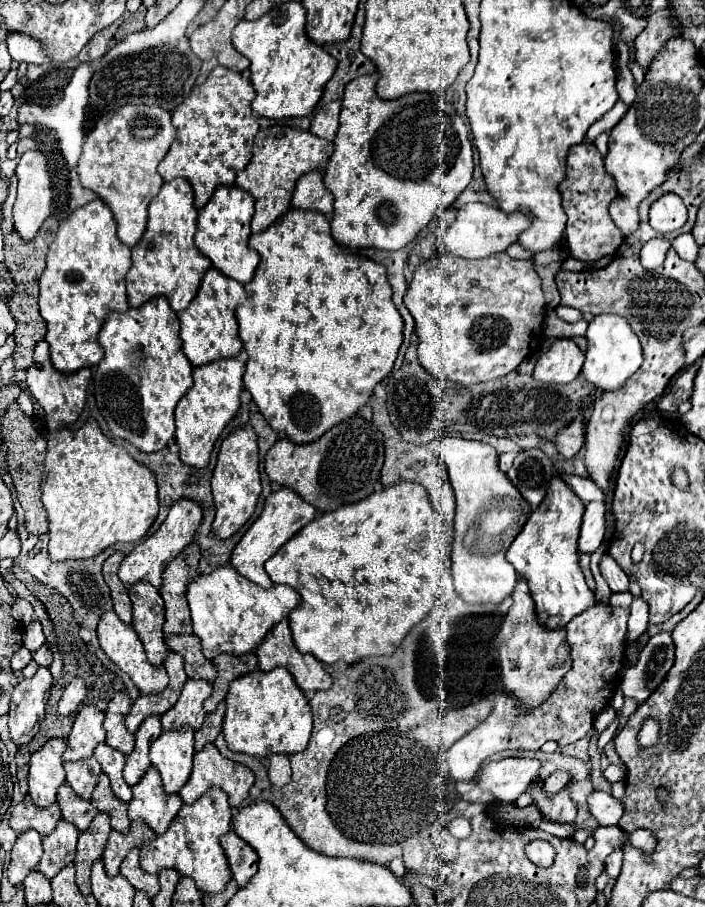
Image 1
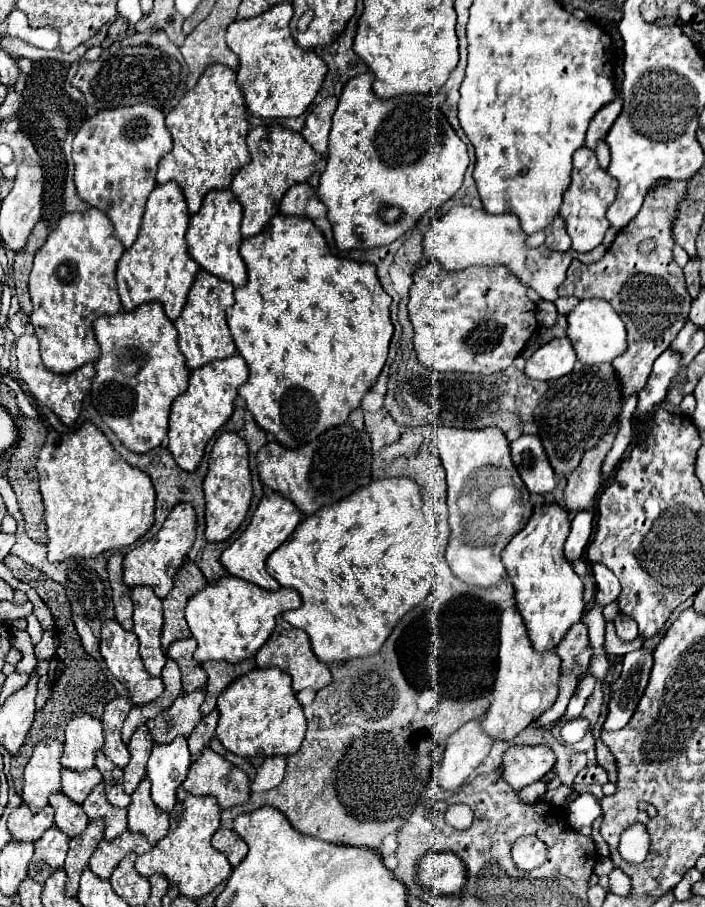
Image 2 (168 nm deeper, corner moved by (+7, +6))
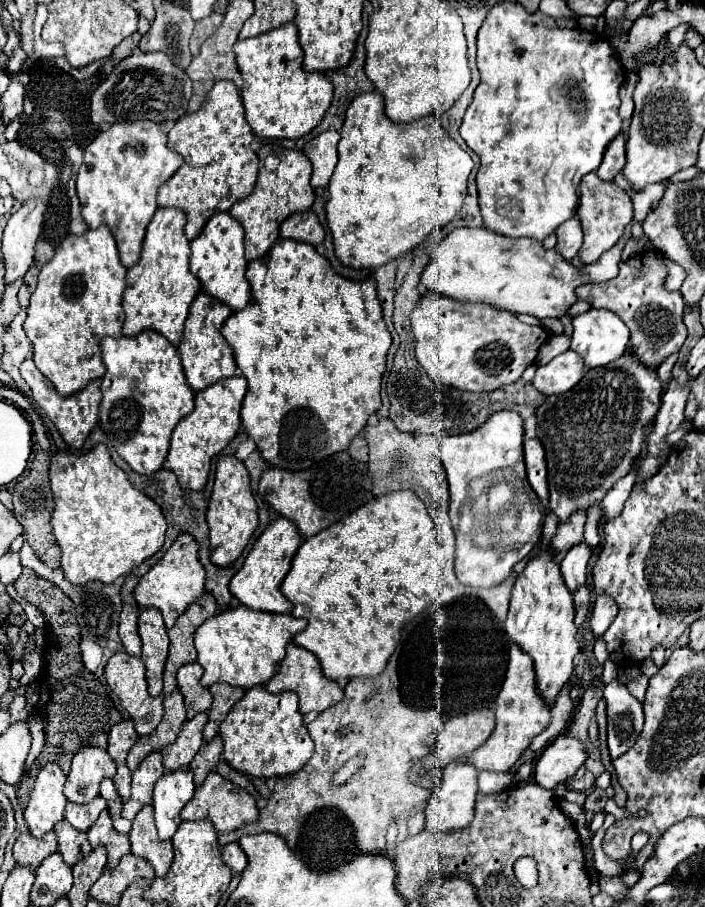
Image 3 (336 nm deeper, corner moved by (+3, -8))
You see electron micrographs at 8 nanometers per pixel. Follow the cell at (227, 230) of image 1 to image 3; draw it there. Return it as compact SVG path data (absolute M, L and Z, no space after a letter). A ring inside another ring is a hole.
M215 213L199 237L191 241L189 265L191 273L201 281L203 291L229 305L233 311L241 311L251 301L251 287L245 279L247 261L243 257L243 227L229 213Z

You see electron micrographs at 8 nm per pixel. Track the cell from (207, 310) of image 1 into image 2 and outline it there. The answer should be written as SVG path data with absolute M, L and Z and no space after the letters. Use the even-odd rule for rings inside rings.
M201 269L191 285L191 291L187 295L187 303L185 303L181 315L173 323L179 333L177 335L179 349L185 355L185 363L191 371L199 369L205 363L211 363L215 359L231 357L235 353L235 343L233 343L233 337L231 337L227 321L225 321L225 311L231 305L235 305L233 285L219 277L213 277L211 273Z

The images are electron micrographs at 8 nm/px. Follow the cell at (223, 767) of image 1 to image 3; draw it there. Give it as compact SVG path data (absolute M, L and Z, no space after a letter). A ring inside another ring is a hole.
M213 771L211 775L207 775L205 783L195 791L195 797L183 807L181 819L183 821L207 819L213 823L217 833L231 833L247 823L255 823L259 819L259 811L255 799L247 791L243 791L241 787L237 789L233 783L227 783L227 779L223 779L219 773Z

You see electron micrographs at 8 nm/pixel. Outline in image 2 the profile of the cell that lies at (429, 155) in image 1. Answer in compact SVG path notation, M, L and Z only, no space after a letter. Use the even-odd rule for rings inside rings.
M371 71L361 73L345 83L331 123L327 167L317 187L319 199L327 205L327 219L333 225L333 237L341 251L383 247L403 237L415 227L425 211L431 207L441 207L457 193L469 165L465 143L449 125L431 95L399 95L393 99L379 99L375 97L371 85Z

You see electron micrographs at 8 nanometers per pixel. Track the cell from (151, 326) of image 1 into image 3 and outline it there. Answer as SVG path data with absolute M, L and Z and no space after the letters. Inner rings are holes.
M143 331L135 337L117 337L117 339L105 337L101 341L101 357L107 367L107 373L101 383L103 403L99 413L99 425L111 439L111 445L117 449L119 457L125 459L135 473L151 475L159 471L165 463L169 451L169 439L175 425L179 423L179 419L183 419L193 411L195 393L185 381L177 349L157 331Z

